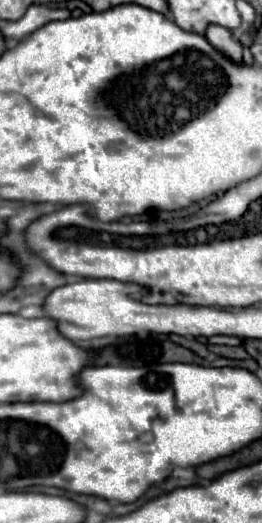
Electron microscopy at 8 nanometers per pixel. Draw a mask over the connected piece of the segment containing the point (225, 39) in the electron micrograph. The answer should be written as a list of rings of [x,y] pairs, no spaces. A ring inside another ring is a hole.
[[[210,26],[206,30],[206,40],[222,54],[226,56],[226,60],[242,64],[242,46],[240,42],[232,36],[230,30],[222,28],[222,26]]]

